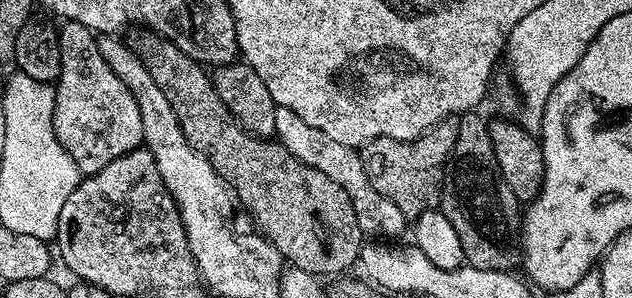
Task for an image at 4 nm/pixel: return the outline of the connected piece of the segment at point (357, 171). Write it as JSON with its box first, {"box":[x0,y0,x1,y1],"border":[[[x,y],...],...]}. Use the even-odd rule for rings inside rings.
{"box":[273,105,407,239],"border":[[[282,105],[275,111],[273,133],[276,140],[280,141],[283,147],[287,147],[291,155],[295,155],[295,159],[307,163],[307,167],[315,167],[315,171],[323,171],[323,175],[335,179],[335,183],[339,183],[339,187],[347,191],[355,207],[355,219],[359,219],[359,227],[366,238],[397,239],[404,229],[406,232],[407,218],[403,215],[403,211],[399,211],[399,207],[395,207],[395,203],[387,199],[387,195],[379,195],[379,191],[375,191],[371,179],[367,179],[367,171],[361,162],[360,152],[354,146],[338,143],[336,139],[323,135],[323,131],[315,131],[315,127],[303,123],[303,119],[295,115],[295,111],[287,111],[287,107]]]}

